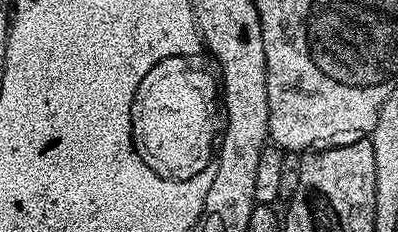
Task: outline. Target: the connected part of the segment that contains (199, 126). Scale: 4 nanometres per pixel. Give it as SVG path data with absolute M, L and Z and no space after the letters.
M188 55L167 57L159 61L159 65L139 81L139 89L135 89L135 101L131 105L133 140L143 161L164 179L195 177L195 173L203 173L215 159L215 144L219 139L219 79L197 62L201 61Z

